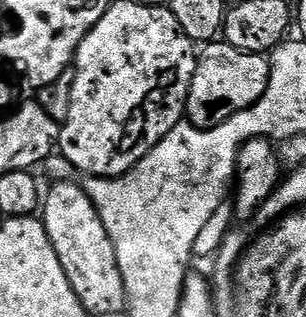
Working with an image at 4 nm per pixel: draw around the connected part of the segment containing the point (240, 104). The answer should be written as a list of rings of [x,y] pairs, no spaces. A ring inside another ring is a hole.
[[[212,41],[202,48],[201,58],[196,62],[193,81],[187,98],[187,109],[185,112],[186,122],[191,123],[197,129],[213,129],[229,117],[241,113],[252,107],[265,93],[265,89],[271,80],[271,64],[267,55],[250,55],[241,49],[233,49],[226,41]]]

